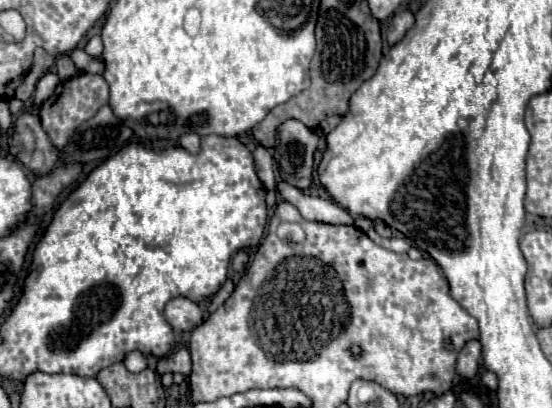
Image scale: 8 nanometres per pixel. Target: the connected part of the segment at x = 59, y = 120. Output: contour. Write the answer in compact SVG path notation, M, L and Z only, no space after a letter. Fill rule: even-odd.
M79 73L77 77L61 81L57 85L55 93L47 101L43 101L43 105L39 107L39 117L41 117L43 131L51 139L53 147L57 151L63 151L65 143L69 143L69 135L81 123L85 123L85 119L91 119L107 101L109 101L109 83L103 79L103 75Z

